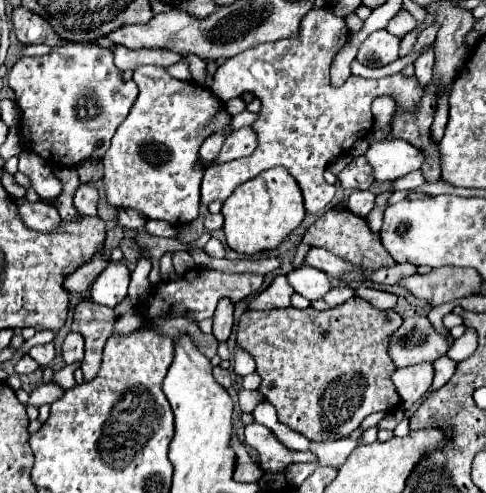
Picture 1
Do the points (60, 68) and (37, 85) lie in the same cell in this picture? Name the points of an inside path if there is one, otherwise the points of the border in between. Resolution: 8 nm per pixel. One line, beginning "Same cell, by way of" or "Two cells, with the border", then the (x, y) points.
Same cell, by way of (49, 75)

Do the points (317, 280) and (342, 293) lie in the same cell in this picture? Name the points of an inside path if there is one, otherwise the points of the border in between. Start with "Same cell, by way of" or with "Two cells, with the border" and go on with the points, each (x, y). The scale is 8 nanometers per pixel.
Two cells, with the border (311, 301), (322, 298), (334, 285)

